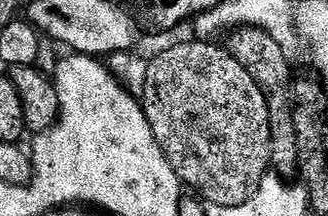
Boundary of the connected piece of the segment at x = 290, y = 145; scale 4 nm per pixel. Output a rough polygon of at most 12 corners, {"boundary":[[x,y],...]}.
{"boundary":[[240,26],[228,49],[266,93],[273,173],[297,175],[287,47]]}

